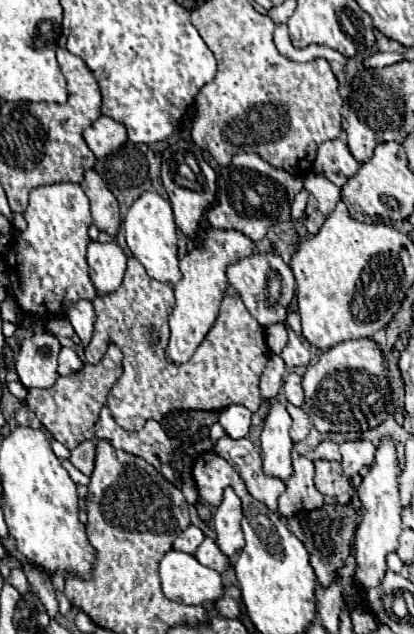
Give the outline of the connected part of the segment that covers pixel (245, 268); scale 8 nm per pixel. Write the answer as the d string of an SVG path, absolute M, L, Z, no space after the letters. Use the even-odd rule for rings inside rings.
M253 252L253 254L247 256L245 260L239 260L239 262L231 264L231 266L227 268L227 280L229 280L229 284L239 292L243 304L245 304L247 310L259 320L259 324L261 324L263 328L285 320L287 308L289 308L289 304L291 304L291 300L293 300L293 294L295 294L295 278L293 278L291 268L283 262L283 258L281 258L277 252ZM273 270L277 272L279 282L281 282L281 294L279 294L279 298L277 298L275 304L269 304L267 278L269 278L269 272L273 272Z

